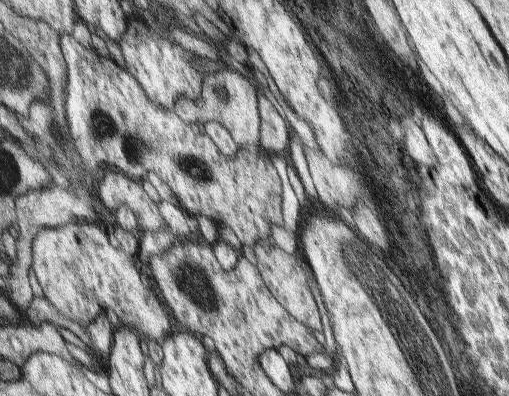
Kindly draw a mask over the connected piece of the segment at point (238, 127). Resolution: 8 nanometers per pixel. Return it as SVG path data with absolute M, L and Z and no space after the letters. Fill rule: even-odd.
M219 69L205 76L204 94L199 100L183 98L175 104L175 111L187 124L199 126L208 121L216 121L227 128L227 132L241 150L247 150L253 156L262 154L260 145L260 114L257 102L257 92L249 80L234 69Z

